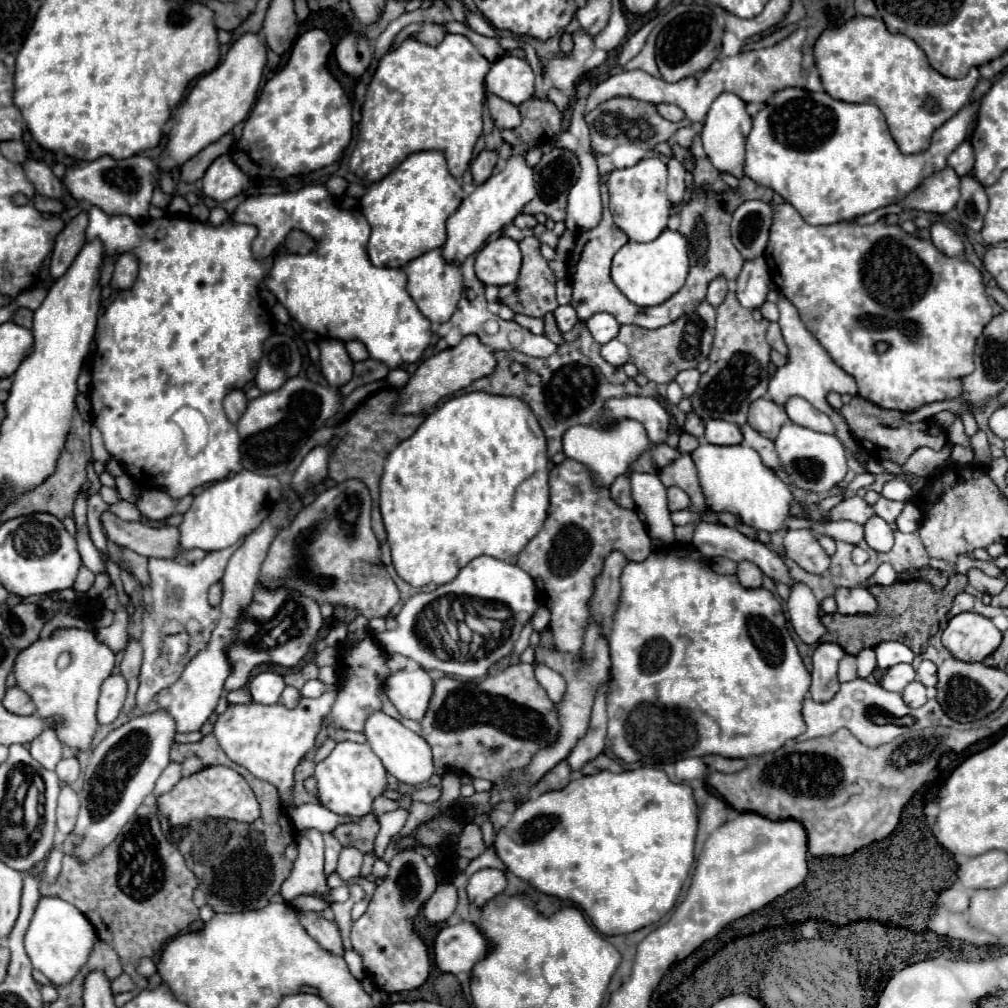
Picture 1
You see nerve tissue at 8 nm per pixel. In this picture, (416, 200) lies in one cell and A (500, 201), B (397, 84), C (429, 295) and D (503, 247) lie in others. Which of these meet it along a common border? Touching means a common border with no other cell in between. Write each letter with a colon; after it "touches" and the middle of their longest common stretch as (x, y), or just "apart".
A: touches (447, 220)
B: touches (417, 152)
C: touches (421, 254)
D: apart

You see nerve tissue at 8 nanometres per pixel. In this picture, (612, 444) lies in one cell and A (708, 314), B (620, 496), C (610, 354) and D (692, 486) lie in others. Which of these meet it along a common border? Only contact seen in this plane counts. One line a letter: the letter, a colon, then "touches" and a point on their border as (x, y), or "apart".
A: apart
B: touches (617, 478)
C: apart
D: touches (669, 462)

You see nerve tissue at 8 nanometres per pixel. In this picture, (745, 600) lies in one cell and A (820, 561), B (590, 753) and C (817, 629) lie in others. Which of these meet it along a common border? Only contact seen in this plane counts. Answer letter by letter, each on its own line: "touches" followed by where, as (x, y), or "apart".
A: apart
B: touches (607, 715)
C: touches (785, 612)

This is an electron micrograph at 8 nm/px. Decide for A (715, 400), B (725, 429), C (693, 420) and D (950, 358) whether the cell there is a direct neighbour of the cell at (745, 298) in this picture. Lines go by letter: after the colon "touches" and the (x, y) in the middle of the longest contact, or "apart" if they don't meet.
A: touches (740, 302)
B: apart
C: apart
D: touches (767, 267)

